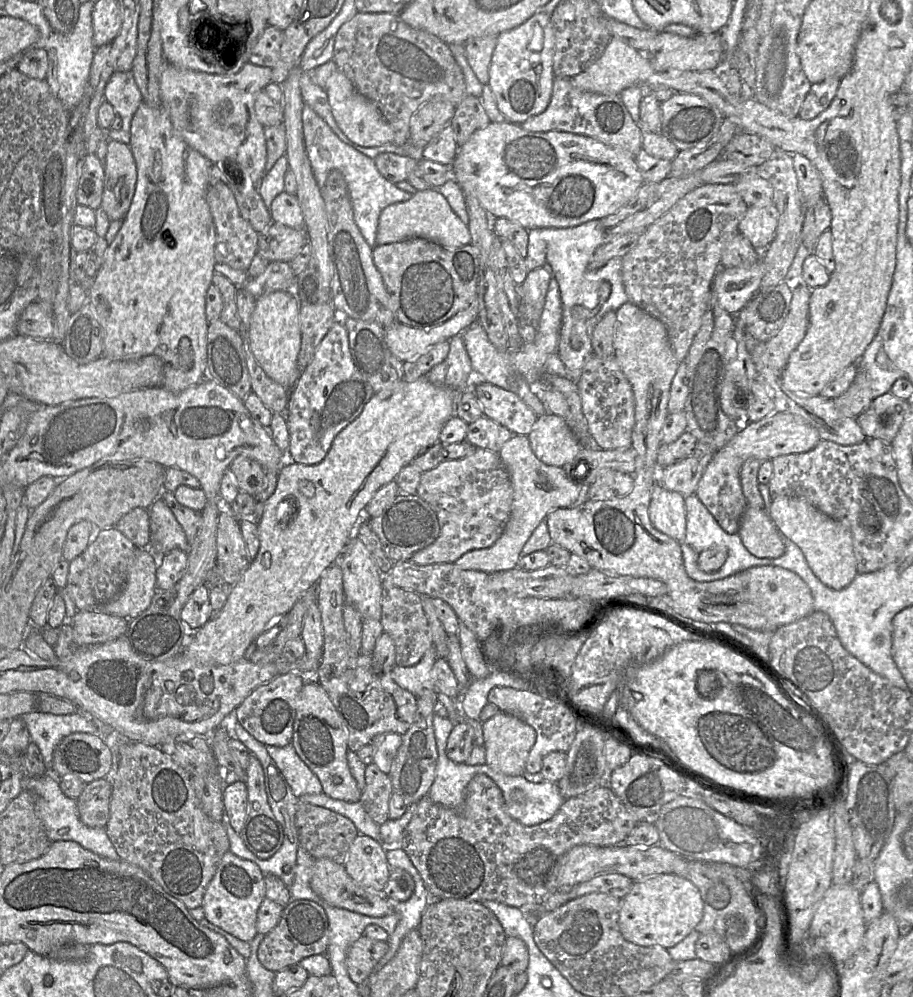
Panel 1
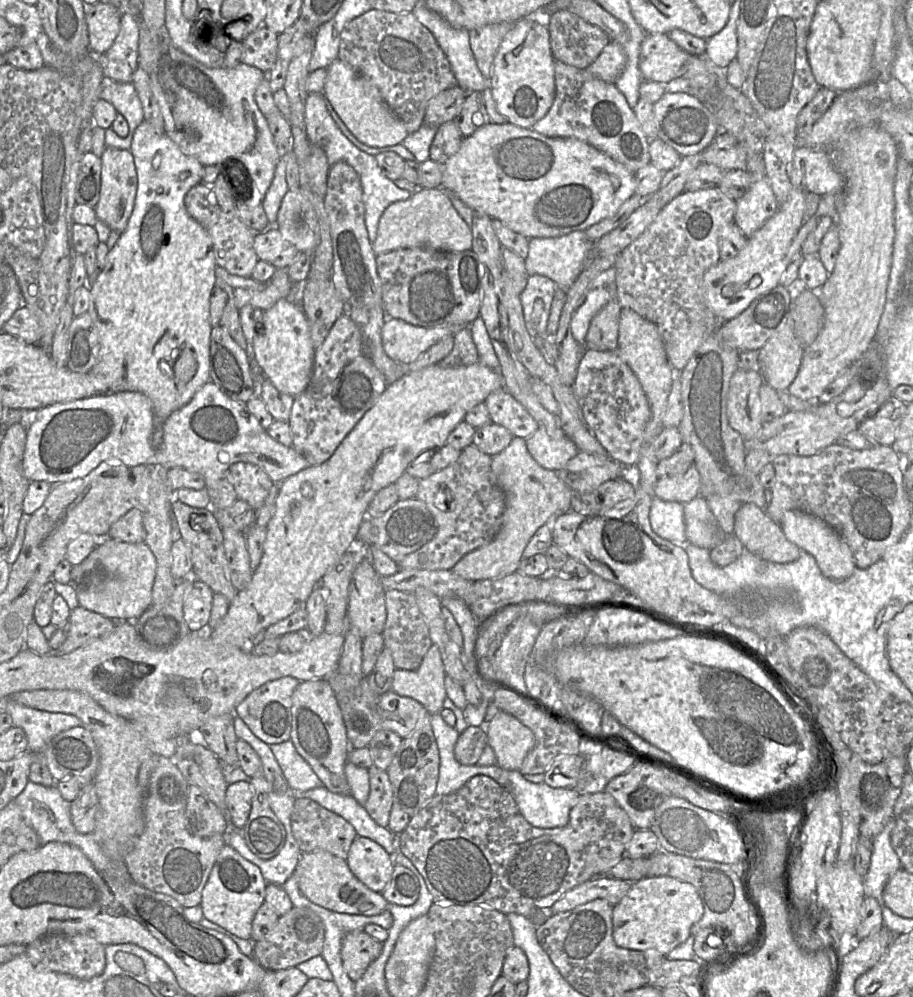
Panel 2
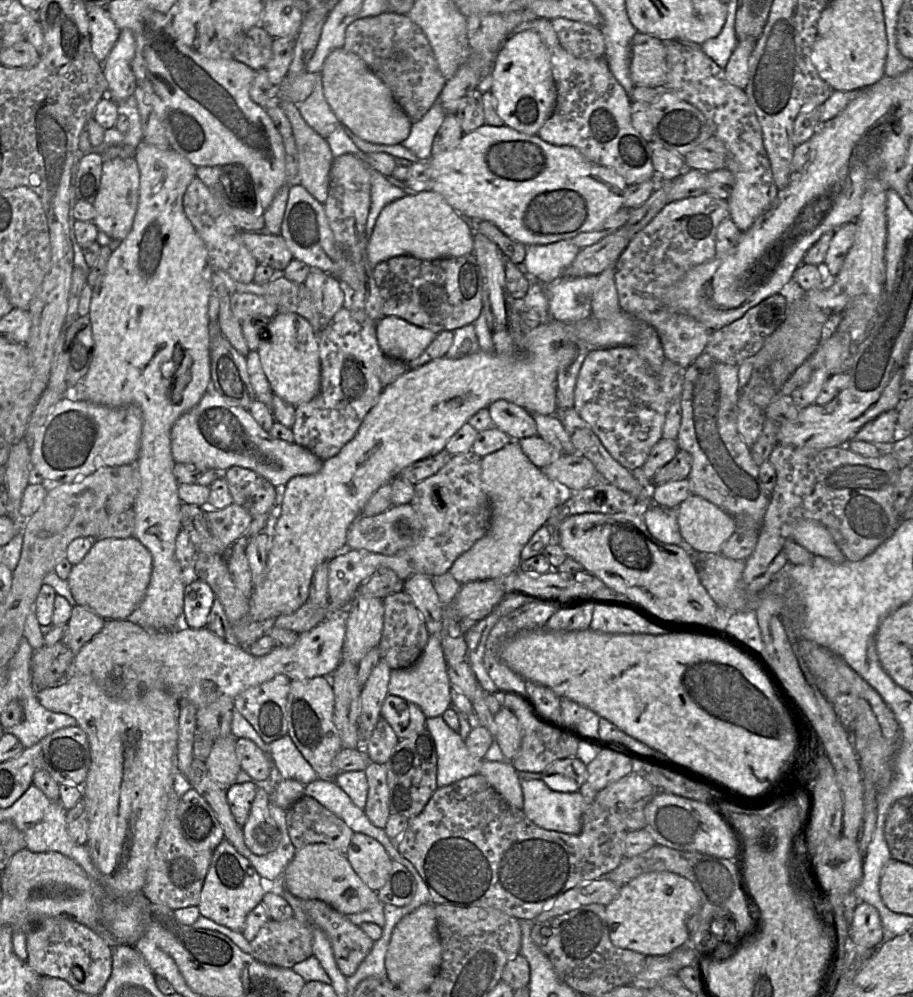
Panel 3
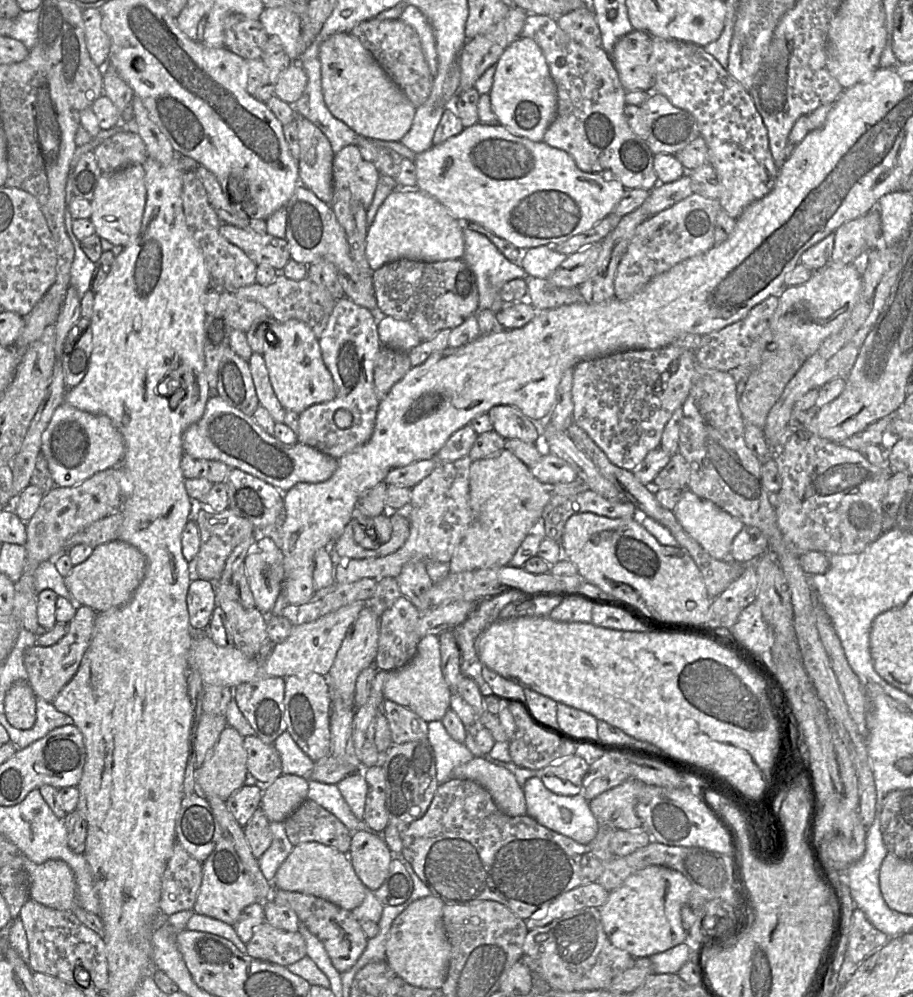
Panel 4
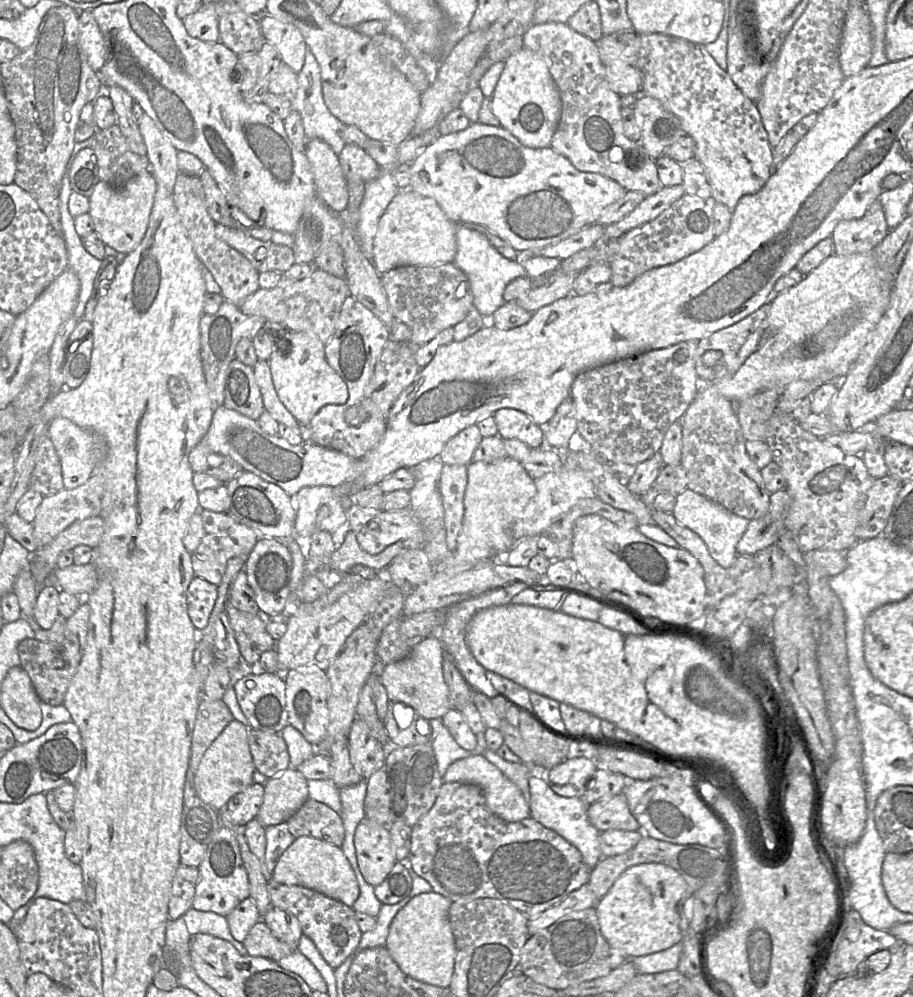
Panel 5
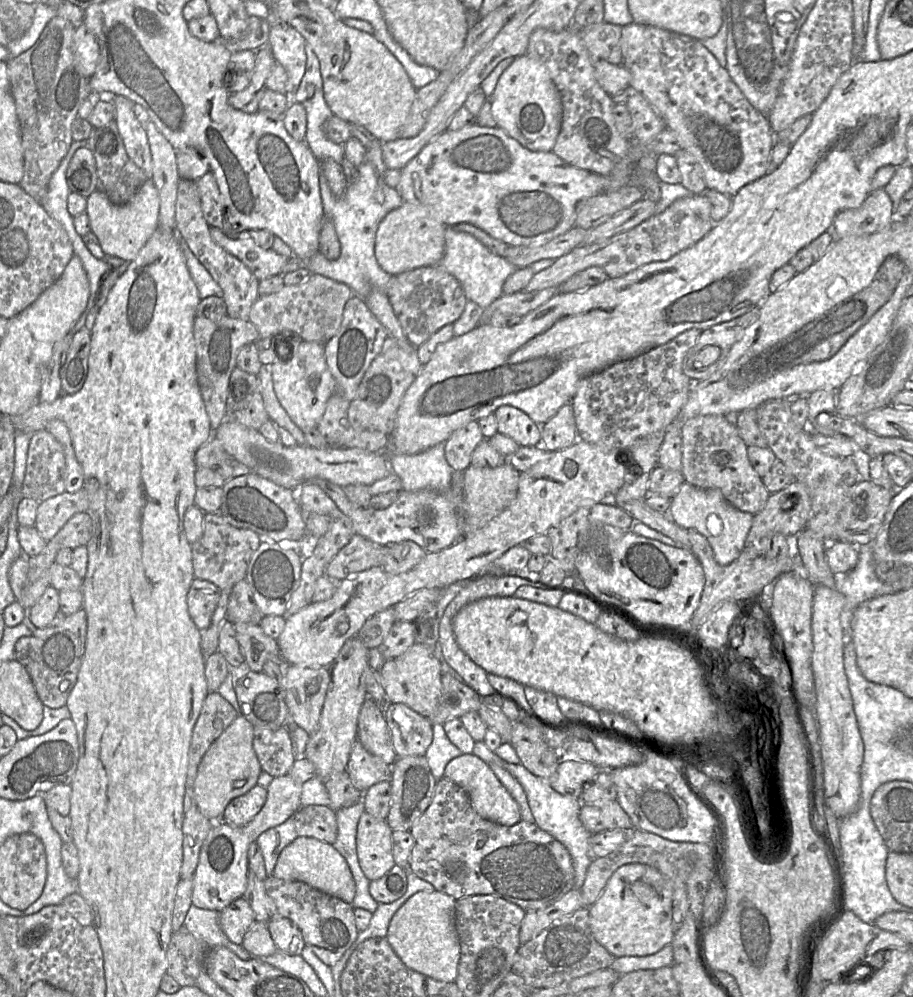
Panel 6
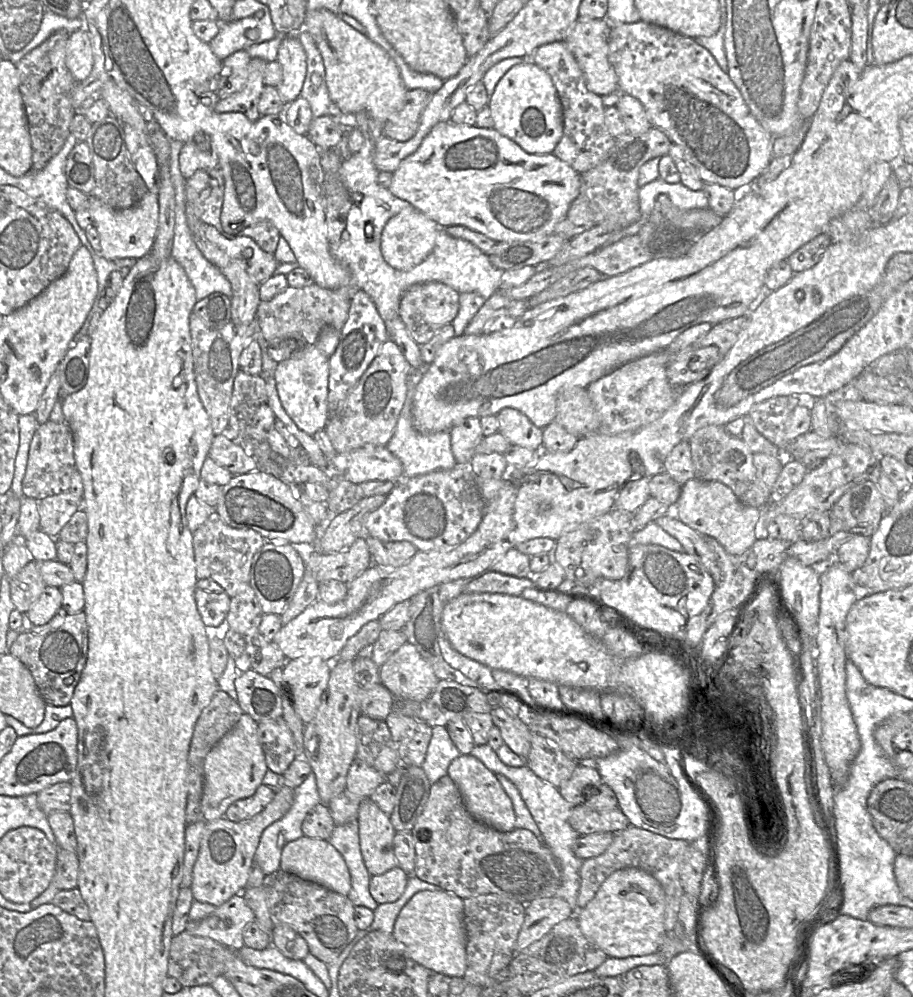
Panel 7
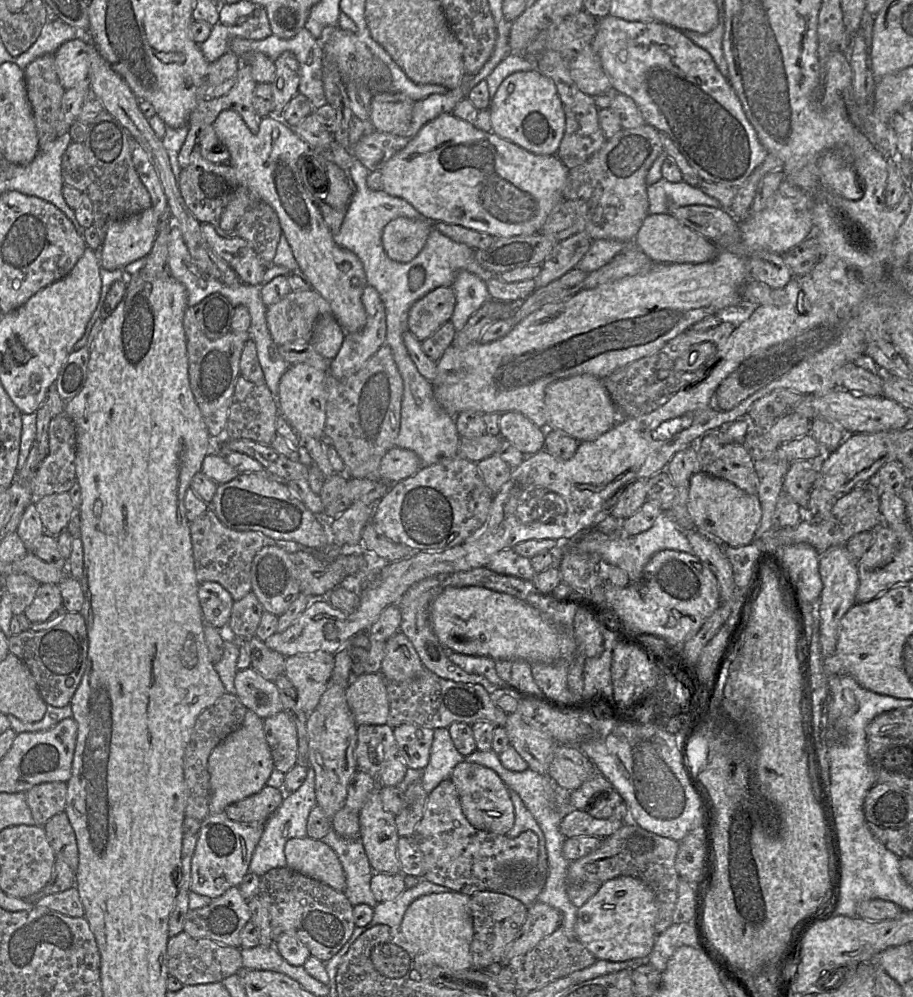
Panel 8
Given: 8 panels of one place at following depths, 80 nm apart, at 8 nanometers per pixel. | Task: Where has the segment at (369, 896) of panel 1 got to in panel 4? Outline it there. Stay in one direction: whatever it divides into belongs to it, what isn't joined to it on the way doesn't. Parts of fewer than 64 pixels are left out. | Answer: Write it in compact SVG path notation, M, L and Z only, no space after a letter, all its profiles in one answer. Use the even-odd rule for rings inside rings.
M305 842L294 846L278 868L272 884L276 889L325 899L348 911L352 911L363 902L367 891L347 854L318 842Z

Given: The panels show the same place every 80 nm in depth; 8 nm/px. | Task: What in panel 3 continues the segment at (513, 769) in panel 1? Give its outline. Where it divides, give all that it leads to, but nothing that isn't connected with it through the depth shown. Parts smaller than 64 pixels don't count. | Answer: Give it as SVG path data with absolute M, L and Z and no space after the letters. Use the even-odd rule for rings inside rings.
M502 707L494 715L497 733L494 741L499 745L506 761L511 761L518 753L522 741L522 728L515 715Z

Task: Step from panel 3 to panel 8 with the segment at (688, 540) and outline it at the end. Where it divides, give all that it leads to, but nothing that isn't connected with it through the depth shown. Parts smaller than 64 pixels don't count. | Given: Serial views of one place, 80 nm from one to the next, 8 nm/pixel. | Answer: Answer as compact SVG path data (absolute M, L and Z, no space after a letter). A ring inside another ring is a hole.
M703 471L694 474L690 479L687 509L696 530L713 534L730 547L750 544L762 517L758 496L749 495L733 483Z

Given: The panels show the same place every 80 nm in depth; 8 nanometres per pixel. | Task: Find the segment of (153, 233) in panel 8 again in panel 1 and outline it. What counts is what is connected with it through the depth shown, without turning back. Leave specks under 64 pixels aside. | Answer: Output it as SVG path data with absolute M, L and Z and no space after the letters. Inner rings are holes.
M108 140L101 208L109 219L124 220L135 193L136 163L128 144Z

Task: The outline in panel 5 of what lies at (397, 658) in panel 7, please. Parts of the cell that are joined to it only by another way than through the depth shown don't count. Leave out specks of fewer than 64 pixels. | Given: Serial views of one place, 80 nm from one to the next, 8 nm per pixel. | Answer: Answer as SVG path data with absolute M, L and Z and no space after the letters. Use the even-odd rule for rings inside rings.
M438 635L416 644L404 659L384 666L380 679L390 702L412 707L426 720L442 719L451 709L449 690L443 675L444 646Z

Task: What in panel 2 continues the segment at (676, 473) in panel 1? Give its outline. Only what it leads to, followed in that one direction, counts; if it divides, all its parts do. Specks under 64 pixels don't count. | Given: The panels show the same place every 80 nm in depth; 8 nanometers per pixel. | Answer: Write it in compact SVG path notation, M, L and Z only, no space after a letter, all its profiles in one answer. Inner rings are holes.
M693 463L683 475L659 478L654 488L654 497L686 504L699 496L700 486L700 474Z

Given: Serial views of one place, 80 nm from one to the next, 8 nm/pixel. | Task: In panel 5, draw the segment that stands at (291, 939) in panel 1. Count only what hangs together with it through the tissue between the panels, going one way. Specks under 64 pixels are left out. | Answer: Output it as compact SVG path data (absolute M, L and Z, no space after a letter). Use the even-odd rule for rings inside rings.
M262 919L250 929L242 944L248 956L263 957L275 962L294 952L289 945L271 933Z

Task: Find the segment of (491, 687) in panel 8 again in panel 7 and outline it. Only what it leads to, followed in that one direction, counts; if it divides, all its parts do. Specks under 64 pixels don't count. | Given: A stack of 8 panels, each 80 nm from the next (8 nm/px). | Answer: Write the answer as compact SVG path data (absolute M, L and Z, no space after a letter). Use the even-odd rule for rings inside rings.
M457 579L454 581L446 582L446 583L441 583L438 584L434 587L431 587L427 590L424 590L415 596L413 596L409 601L410 601L410 619L406 623L406 625L403 628L403 632L405 636L407 637L407 641L414 645L419 654L430 664L430 666L433 669L433 672L435 676L437 677L438 680L450 680L450 681L455 681L461 685L465 686L470 686L478 689L483 689L483 692L485 695L487 695L488 691L484 688L481 688L475 681L467 678L464 674L462 674L459 670L456 670L452 668L443 658L439 643L438 643L438 638L440 635L440 624L441 624L441 616L442 612L444 609L444 606L451 601L453 598L459 596L462 593L463 588L470 582L472 579Z

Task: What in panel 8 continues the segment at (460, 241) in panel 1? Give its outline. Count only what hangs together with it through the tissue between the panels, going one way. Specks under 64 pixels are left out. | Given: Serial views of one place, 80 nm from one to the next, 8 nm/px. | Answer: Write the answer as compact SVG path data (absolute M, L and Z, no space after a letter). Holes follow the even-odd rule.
M399 217L383 229L382 244L387 256L399 263L413 260L424 247L433 223L425 218Z

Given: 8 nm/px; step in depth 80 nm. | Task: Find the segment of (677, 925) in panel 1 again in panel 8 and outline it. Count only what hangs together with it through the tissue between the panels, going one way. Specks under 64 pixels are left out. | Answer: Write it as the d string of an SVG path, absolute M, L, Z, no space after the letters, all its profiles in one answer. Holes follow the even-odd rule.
M620 876L606 881L580 908L575 922L576 939L597 960L622 962L648 957L657 933L656 899L652 889L642 880Z

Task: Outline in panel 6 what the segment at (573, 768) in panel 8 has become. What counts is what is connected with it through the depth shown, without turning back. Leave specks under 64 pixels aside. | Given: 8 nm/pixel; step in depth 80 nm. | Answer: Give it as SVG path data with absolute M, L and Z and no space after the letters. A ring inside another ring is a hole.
M521 721L514 722L510 744L523 767L533 775L548 779L555 774L561 755L547 745L536 729L529 728Z

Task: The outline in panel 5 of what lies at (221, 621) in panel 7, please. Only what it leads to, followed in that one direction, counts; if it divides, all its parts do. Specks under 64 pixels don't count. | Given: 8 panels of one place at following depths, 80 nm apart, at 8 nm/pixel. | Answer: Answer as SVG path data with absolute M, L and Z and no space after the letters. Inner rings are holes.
M194 577L187 589L187 610L195 629L200 632L208 624L210 614L218 597L218 587Z

